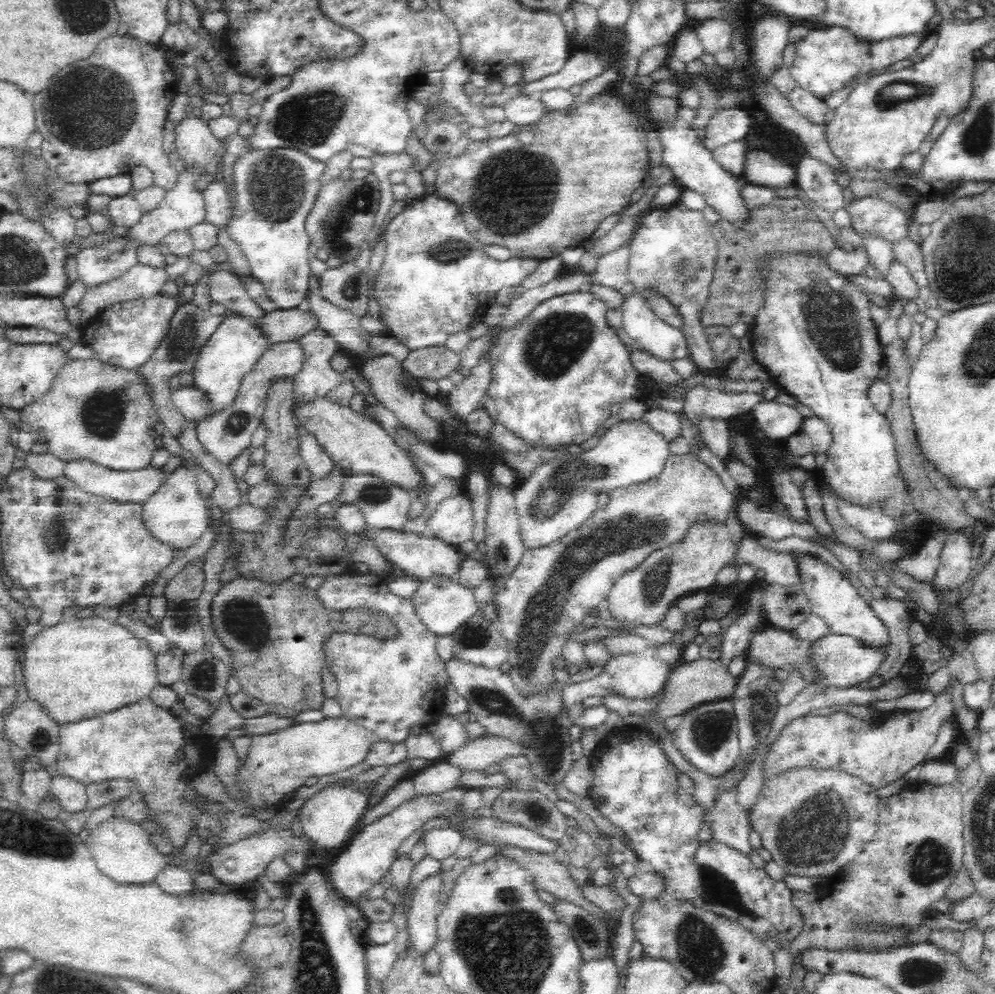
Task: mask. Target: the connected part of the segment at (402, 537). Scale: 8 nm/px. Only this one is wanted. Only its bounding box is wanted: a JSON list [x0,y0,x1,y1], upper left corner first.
[370,529,467,580]

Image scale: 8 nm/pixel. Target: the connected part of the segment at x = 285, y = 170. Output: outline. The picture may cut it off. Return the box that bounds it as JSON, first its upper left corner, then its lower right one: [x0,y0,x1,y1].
[225,148,325,310]

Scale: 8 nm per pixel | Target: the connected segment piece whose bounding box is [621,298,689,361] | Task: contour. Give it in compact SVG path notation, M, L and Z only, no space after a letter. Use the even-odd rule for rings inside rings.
M639 298L623 303L623 328L638 346L658 360L682 360L689 356L682 329L657 317Z

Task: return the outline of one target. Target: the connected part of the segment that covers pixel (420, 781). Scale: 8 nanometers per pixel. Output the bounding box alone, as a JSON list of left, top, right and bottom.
[414,761,466,794]

